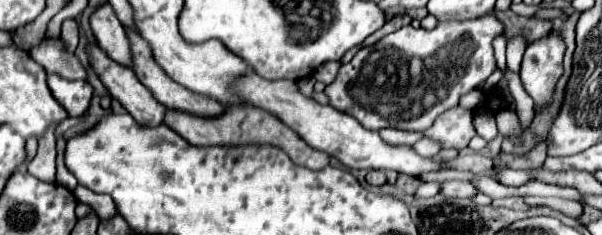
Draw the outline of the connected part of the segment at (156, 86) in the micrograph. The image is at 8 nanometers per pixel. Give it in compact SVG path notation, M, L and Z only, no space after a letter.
M124 26L126 30L126 36L130 40L130 50L132 50L132 72L138 76L138 80L152 92L152 96L164 104L166 108L174 108L174 110L186 110L190 114L202 114L202 116L218 116L222 114L222 104L218 100L214 100L212 96L206 96L206 94L198 94L198 92L192 92L188 90L186 86L174 82L156 62L154 62L154 56L150 54L150 46L146 46L146 42L142 42L142 38L128 26Z

